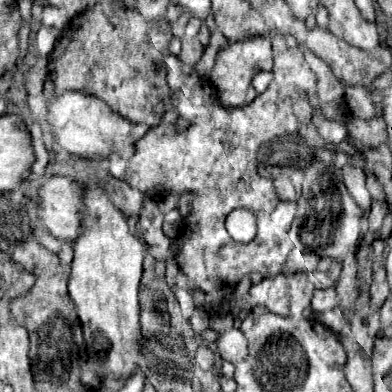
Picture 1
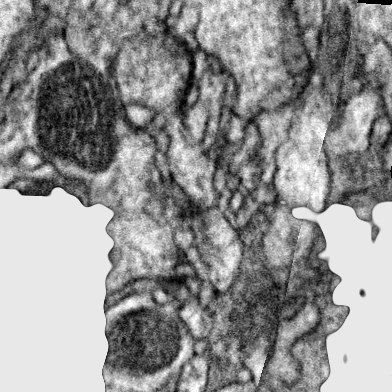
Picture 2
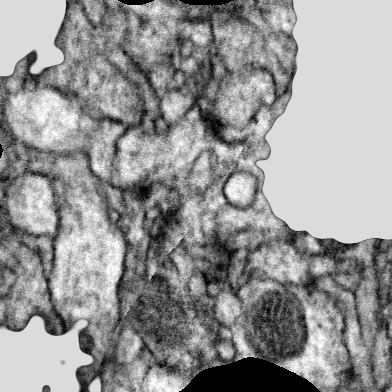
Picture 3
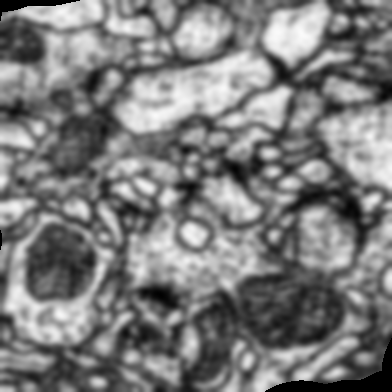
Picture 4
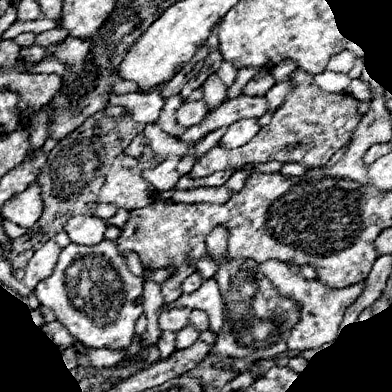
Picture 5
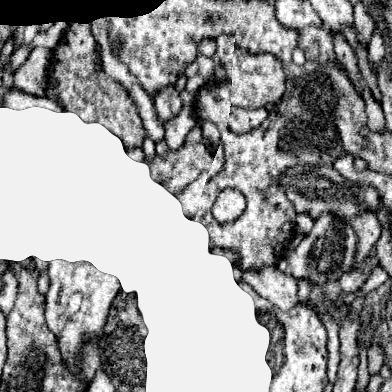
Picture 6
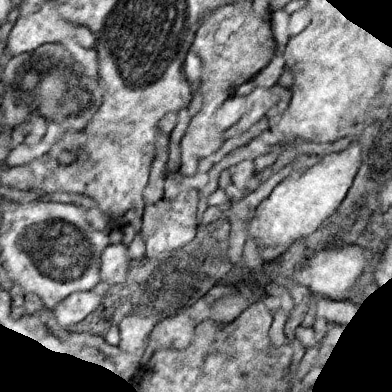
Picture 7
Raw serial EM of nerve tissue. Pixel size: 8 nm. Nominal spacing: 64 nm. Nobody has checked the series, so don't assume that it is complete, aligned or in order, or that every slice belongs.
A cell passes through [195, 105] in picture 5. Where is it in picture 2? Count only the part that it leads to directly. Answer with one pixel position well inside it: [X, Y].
[246, 170]

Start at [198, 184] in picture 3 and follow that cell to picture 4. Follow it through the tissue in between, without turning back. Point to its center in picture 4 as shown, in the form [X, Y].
[228, 197]

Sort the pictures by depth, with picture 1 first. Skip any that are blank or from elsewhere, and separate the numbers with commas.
1, 3, 6, 4, 2, 7, 5

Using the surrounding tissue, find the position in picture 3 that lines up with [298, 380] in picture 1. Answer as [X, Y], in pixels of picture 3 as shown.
[296, 346]

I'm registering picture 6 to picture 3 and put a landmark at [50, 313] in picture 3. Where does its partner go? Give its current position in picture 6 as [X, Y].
[43, 327]

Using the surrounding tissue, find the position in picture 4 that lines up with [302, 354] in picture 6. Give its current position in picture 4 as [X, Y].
[49, 317]

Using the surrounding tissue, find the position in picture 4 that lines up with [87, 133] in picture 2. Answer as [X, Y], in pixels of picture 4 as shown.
[273, 300]

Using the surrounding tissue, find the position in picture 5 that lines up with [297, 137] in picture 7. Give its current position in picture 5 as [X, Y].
[222, 59]

